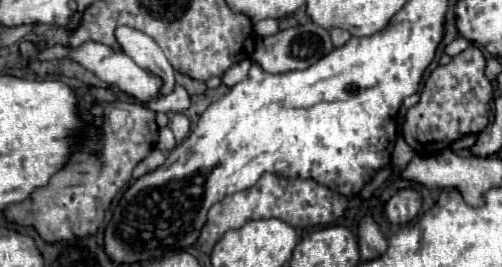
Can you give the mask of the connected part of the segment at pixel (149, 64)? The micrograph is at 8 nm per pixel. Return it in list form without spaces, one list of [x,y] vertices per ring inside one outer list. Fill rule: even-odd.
[[[118,27],[116,39],[122,45],[122,51],[130,59],[134,59],[134,63],[138,63],[144,71],[154,71],[154,75],[162,79],[162,91],[160,91],[162,95],[168,95],[174,91],[174,85],[176,85],[174,69],[152,37],[130,27]]]

